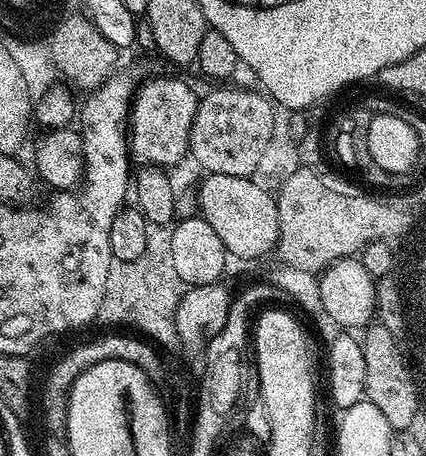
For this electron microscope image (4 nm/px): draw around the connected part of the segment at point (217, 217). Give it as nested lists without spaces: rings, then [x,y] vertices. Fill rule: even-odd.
[[[207,173],[199,185],[198,212],[207,220],[209,227],[217,231],[221,243],[225,243],[232,258],[244,257],[251,261],[263,257],[279,244],[279,216],[277,215],[276,194],[268,186],[259,184],[251,177],[217,175]]]

